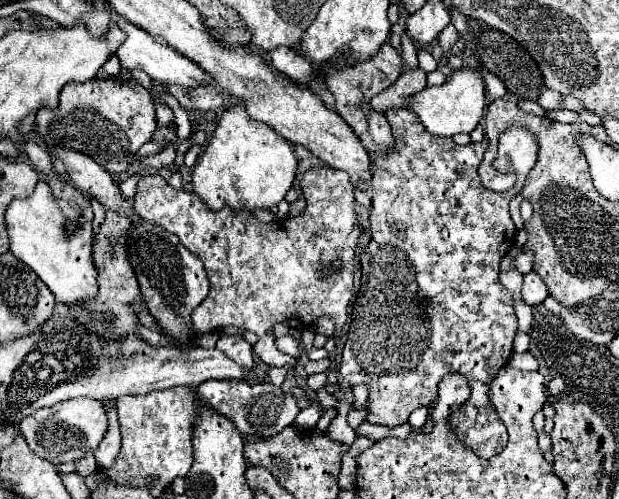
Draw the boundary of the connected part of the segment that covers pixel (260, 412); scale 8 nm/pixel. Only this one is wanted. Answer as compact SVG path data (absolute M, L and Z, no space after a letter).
M206 380L198 386L198 394L208 406L230 418L238 432L260 438L276 436L284 426L290 426L300 412L296 398L290 392L282 392L282 388L276 388L272 382L250 384L246 380Z

